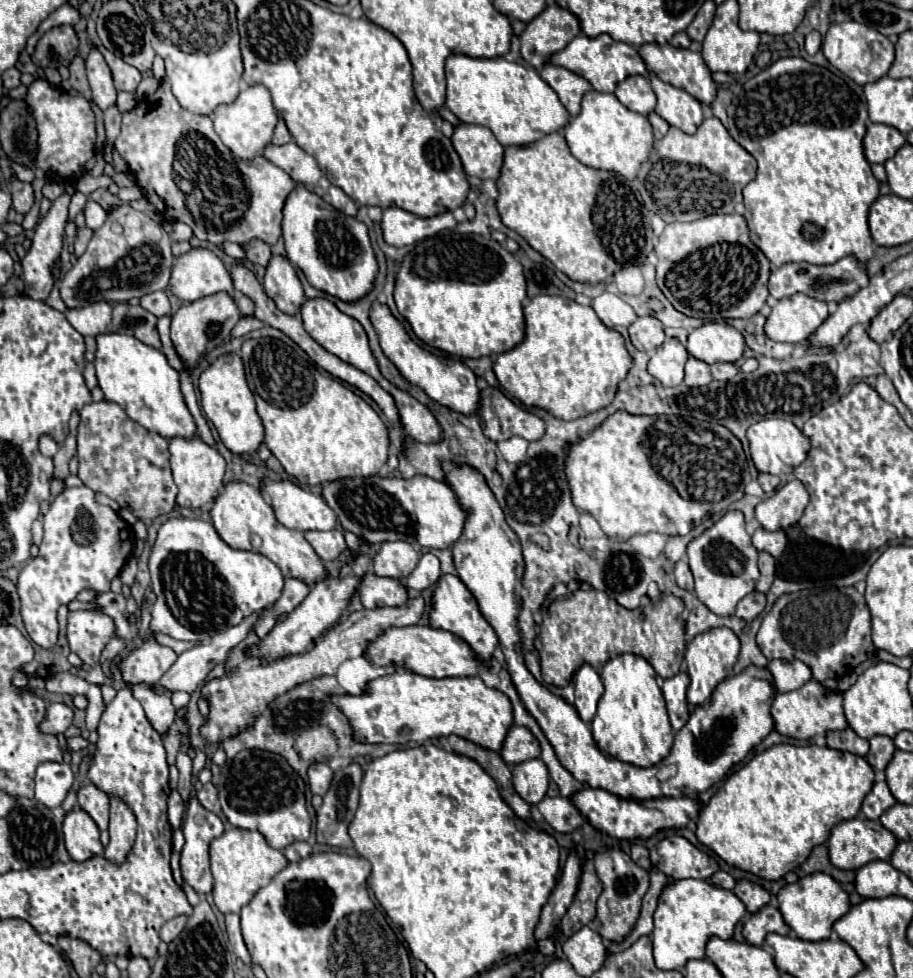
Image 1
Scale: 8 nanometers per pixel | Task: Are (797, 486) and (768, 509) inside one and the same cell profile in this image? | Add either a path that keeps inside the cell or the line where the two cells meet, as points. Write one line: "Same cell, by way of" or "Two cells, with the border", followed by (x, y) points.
Same cell, by way of (781, 494)

